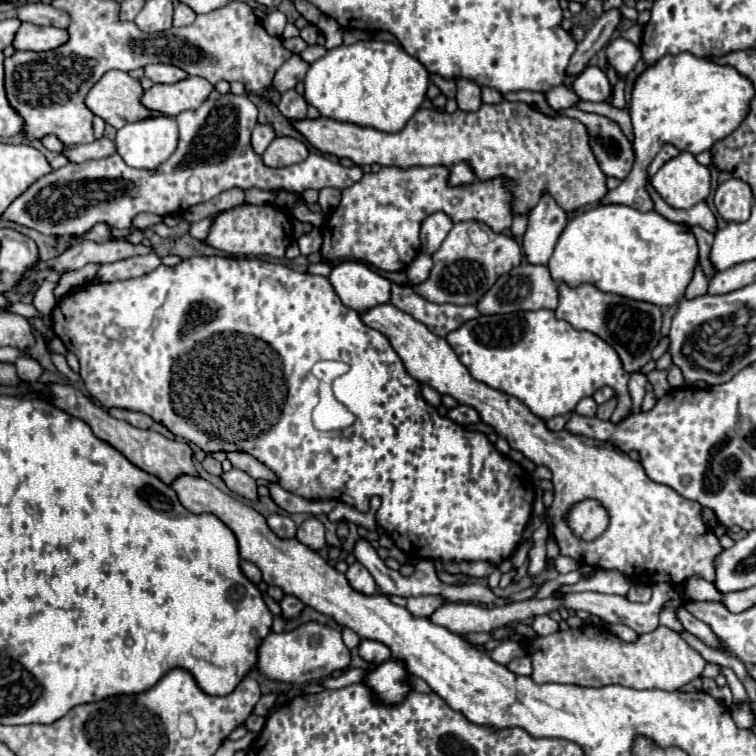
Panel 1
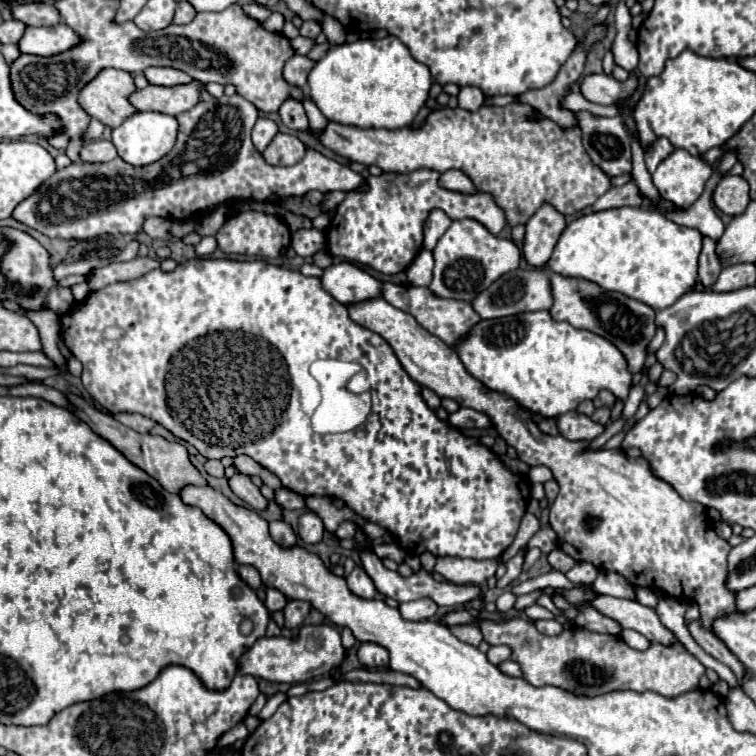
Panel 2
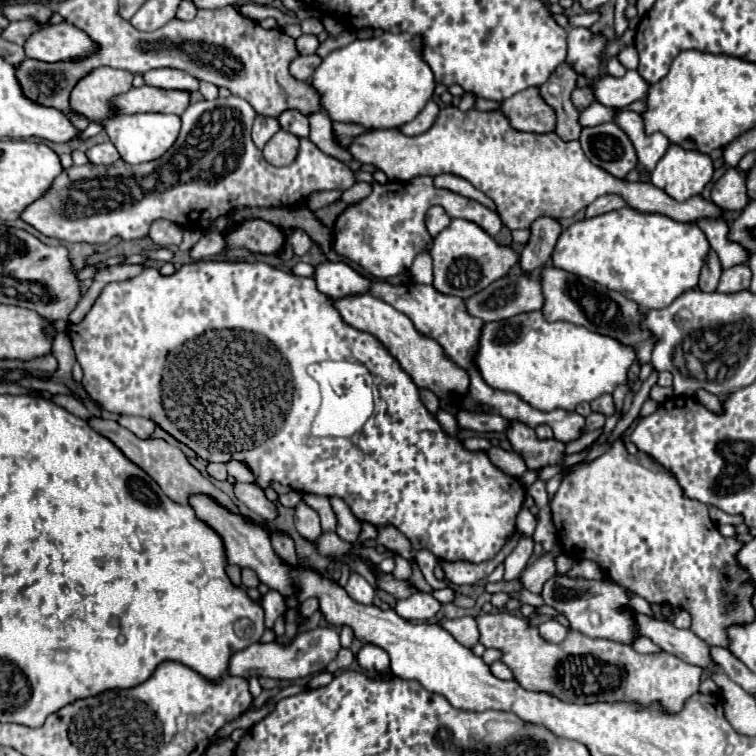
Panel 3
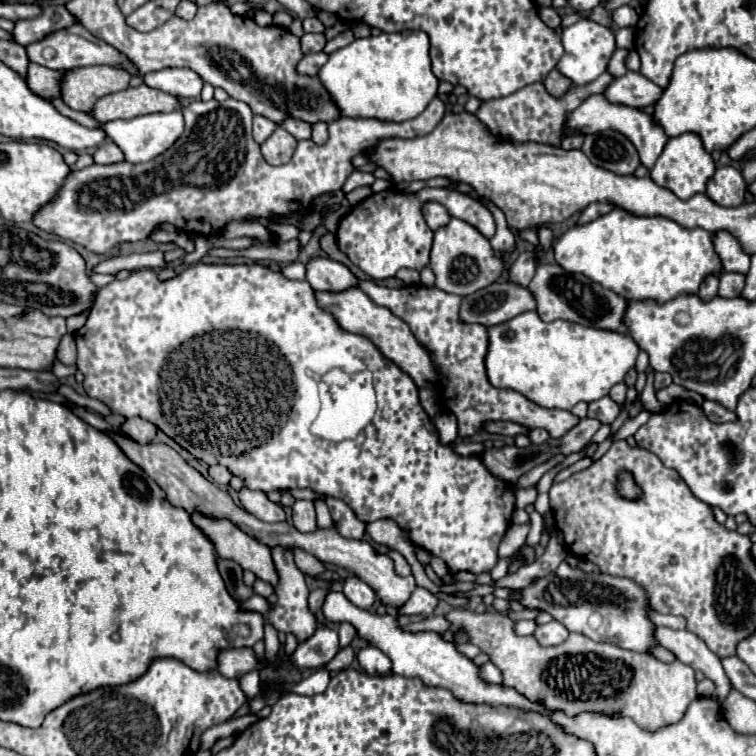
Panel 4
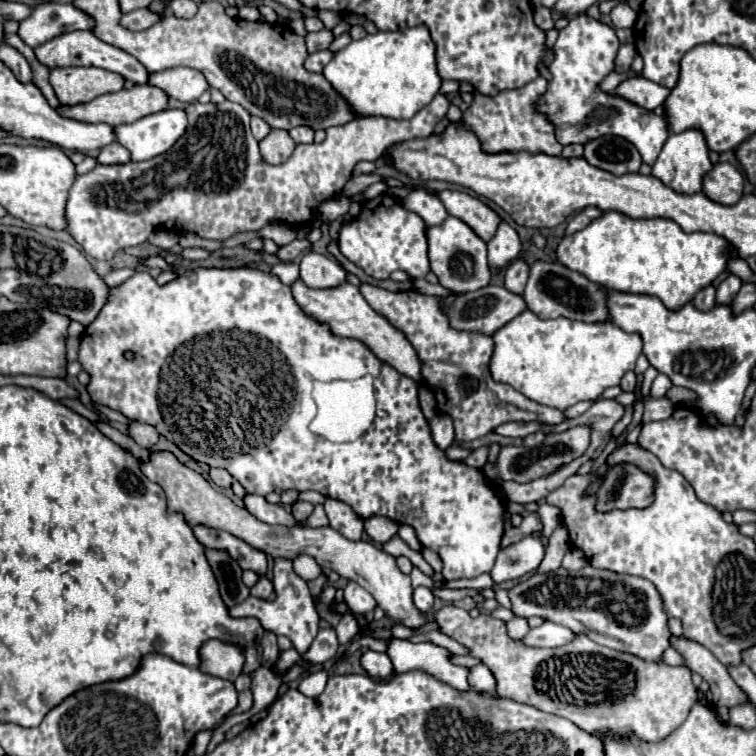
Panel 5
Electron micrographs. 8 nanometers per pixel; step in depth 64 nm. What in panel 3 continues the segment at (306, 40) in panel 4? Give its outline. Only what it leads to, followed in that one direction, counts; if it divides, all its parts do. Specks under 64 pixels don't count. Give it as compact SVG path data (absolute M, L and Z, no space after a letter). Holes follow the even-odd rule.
M302 34L298 40L296 40L296 46L298 46L298 52L300 54L314 54L320 46L318 42L318 36L312 36L312 34Z

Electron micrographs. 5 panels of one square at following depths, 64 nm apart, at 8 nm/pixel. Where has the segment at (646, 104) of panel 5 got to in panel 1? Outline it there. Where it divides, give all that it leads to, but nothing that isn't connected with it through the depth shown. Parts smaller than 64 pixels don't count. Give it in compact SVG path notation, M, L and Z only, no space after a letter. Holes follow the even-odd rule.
M588 66L582 74L578 74L574 78L572 88L580 96L580 100L588 100L588 102L606 102L612 94L608 76L596 66Z

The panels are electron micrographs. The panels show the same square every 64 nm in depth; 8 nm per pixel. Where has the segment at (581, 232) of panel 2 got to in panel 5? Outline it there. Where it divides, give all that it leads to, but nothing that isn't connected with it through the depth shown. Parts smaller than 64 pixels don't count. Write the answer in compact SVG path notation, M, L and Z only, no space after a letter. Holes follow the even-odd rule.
M614 210L604 212L584 230L564 236L556 254L558 262L600 286L656 296L670 310L680 310L698 290L710 286L726 270L730 258L738 256L736 248L722 236L702 232L686 234L674 220L634 220Z

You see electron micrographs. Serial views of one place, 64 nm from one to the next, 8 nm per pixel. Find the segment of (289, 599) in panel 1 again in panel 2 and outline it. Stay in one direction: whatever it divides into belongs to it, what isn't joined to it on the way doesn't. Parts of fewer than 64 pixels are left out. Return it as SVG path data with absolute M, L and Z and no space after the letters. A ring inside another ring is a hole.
M290 600L284 608L284 616L286 616L286 628L296 628L302 624L302 620L310 614L312 604L308 602L300 602L300 600Z

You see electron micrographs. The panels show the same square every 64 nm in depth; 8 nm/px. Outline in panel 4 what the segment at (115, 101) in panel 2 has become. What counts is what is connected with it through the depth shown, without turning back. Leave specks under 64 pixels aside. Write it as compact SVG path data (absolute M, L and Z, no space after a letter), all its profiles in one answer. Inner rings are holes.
M88 66L66 70L60 80L60 98L66 106L90 112L94 102L106 94L126 90L130 74L108 66Z

